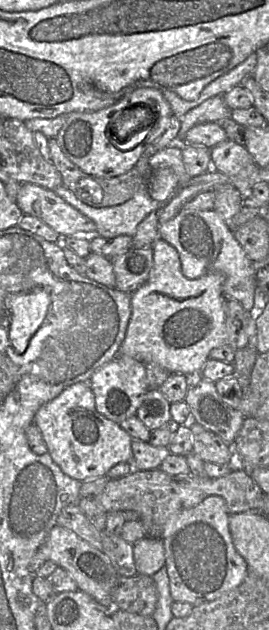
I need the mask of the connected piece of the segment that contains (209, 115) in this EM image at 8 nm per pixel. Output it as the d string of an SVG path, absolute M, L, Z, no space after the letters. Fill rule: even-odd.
M223 95L208 98L197 107L181 117L181 127L177 140L172 144L181 144L185 134L195 125L207 122L218 122L229 117L230 110Z

